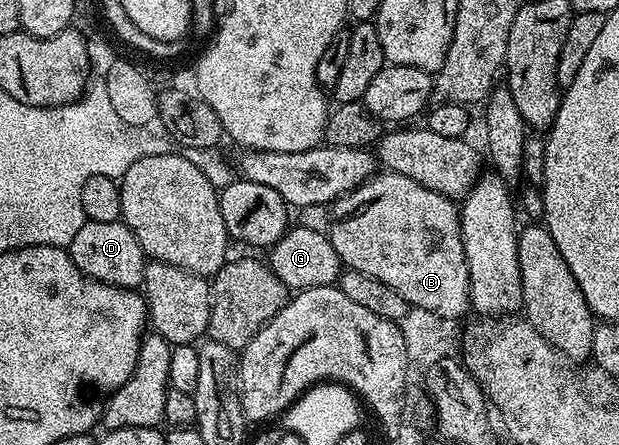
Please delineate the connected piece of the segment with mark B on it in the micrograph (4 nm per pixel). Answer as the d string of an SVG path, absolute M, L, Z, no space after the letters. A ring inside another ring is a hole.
M378 173L350 194L343 195L333 204L332 210L338 215L354 215L343 223L334 219L328 228L336 253L349 270L364 273L376 281L384 281L384 285L392 285L392 289L404 297L407 305L428 309L436 313L439 319L455 321L465 311L471 310L470 274L462 244L462 220L455 200L447 199L403 175ZM358 203L370 204L362 211Z

